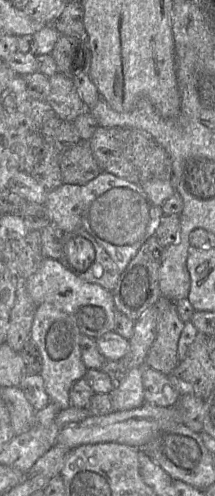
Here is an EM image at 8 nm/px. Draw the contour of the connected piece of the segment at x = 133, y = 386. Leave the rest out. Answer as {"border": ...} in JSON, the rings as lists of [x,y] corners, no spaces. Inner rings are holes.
{"border":[[[135,367],[120,383],[116,383],[110,393],[113,411],[131,410],[145,403],[142,373],[143,367]]]}

